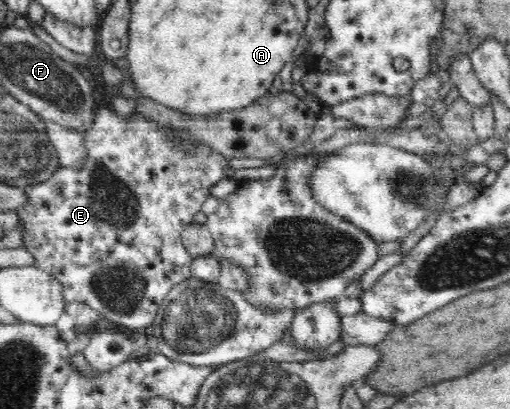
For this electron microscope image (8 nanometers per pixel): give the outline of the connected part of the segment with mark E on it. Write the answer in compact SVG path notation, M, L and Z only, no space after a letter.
M110 106L98 108L92 125L84 131L83 143L84 149L87 151L87 157L85 157L83 165L75 165L75 167L60 166L48 181L39 182L23 189L27 203L16 211L17 218L23 224L21 233L24 241L23 247L35 257L35 267L39 268L40 271L49 273L61 282L66 303L87 304L88 307L95 309L95 312L99 313L101 317L109 319L109 323L113 321L117 325L129 327L137 334L143 330L143 327L154 324L155 315L159 313L159 307L171 288L191 277L190 267L194 259L189 256L182 245L182 231L185 231L185 228L193 223L193 217L199 211L202 211L204 201L210 196L209 187L216 185L225 177L231 177L232 169L228 164L229 161L213 148L201 145L194 152L187 152L187 150L181 148L181 144L177 140L176 130L149 120L149 118L145 118L136 111L126 119L121 115L117 115L113 107Z

